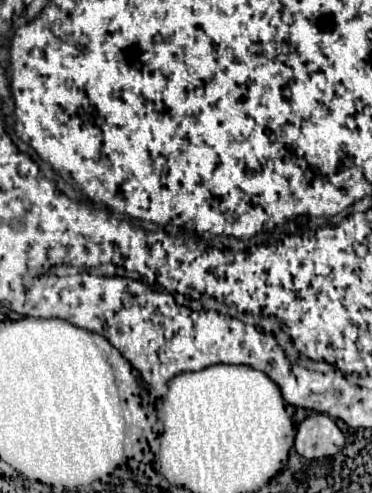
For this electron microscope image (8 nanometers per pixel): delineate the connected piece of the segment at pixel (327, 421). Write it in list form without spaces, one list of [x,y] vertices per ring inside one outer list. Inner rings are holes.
[[[310,414],[296,434],[296,452],[304,458],[334,456],[344,446],[344,434],[326,414]]]

